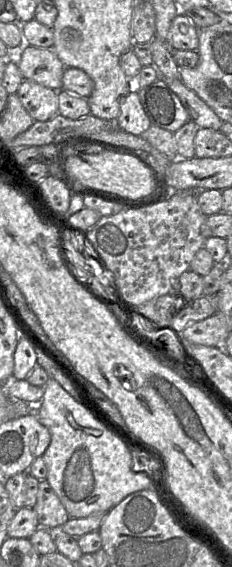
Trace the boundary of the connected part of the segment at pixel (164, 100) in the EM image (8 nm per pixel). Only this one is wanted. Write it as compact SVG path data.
M159 77L137 93L151 125L175 133L190 120L189 112L163 78Z

